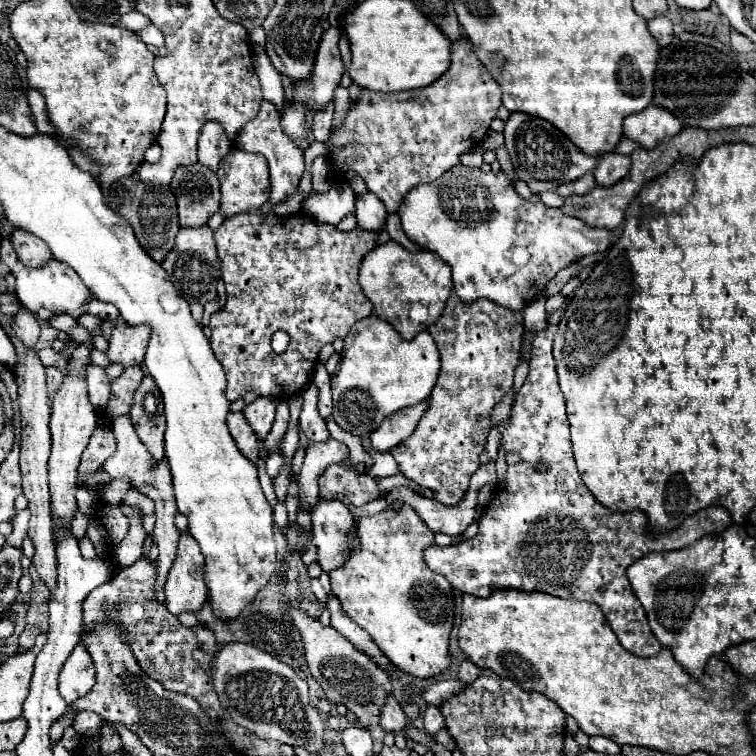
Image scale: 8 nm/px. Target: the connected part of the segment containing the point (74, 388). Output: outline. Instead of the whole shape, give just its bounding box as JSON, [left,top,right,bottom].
[49,343,97,525]

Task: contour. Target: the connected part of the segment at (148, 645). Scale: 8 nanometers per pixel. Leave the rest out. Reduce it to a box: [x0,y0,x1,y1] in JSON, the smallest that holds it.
[83,557,221,719]

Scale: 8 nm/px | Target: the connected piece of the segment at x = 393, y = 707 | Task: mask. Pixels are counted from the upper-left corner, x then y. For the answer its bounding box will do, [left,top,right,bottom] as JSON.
[381,697,409,733]

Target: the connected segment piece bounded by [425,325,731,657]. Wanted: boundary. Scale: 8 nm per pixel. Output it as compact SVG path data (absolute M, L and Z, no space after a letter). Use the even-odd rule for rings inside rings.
M547 325L545 331L539 331L535 335L529 375L523 387L517 391L513 411L509 417L509 425L501 433L501 439L499 439L499 447L505 449L505 453L517 453L521 457L519 463L509 465L507 469L507 489L495 491L491 503L485 507L483 517L479 519L479 533L473 539L447 547L439 547L439 545L427 547L425 561L433 571L445 575L455 589L463 593L471 593L475 597L487 597L499 589L517 589L517 591L527 591L527 593L541 591L541 593L549 593L561 599L577 599L577 601L595 603L603 611L613 633L617 635L619 643L627 651L639 657L651 657L661 651L661 645L651 633L647 615L629 585L629 579L627 579L629 565L649 553L667 553L673 549L683 549L687 545L693 545L697 539L705 535L721 533L731 525L731 515L727 515L723 507L707 507L707 511L699 511L699 515L685 519L683 527L679 527L677 531L669 535L665 533L655 535L655 533L647 533L645 529L647 517L641 511L615 515L613 511L607 511L601 503L597 503L591 491L587 491L587 487L583 485L581 475L577 473L577 467L575 467L575 459L571 455L565 403L563 403L563 393L559 391L559 379L557 379L555 361L551 355L555 331L557 331L557 325ZM537 463L547 463L549 471L547 473L535 471Z

